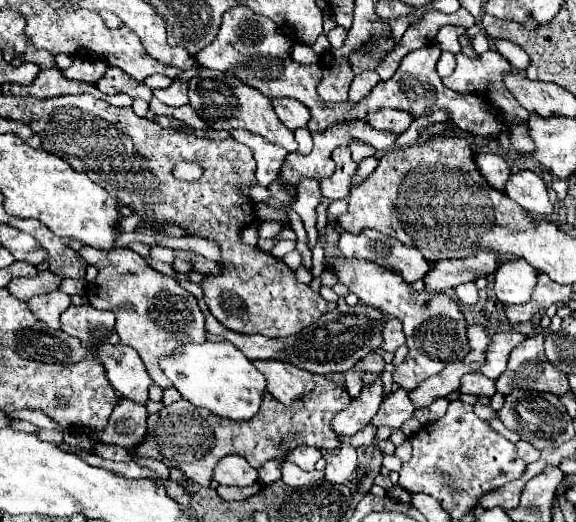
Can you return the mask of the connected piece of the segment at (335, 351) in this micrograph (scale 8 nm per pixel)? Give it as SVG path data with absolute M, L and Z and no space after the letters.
M198 298L198 306L206 318L206 332L222 336L224 340L232 342L236 348L240 348L248 360L282 360L292 362L294 366L300 366L312 374L328 374L328 372L346 372L350 370L358 360L362 360L372 348L378 348L382 342L382 326L386 322L384 314L378 312L372 306L356 304L348 306L344 298L338 300L338 308L322 314L316 320L316 326L308 326L300 330L300 334L292 334L286 338L264 338L262 334L236 334L234 330L228 330L208 314L208 306L202 298Z

